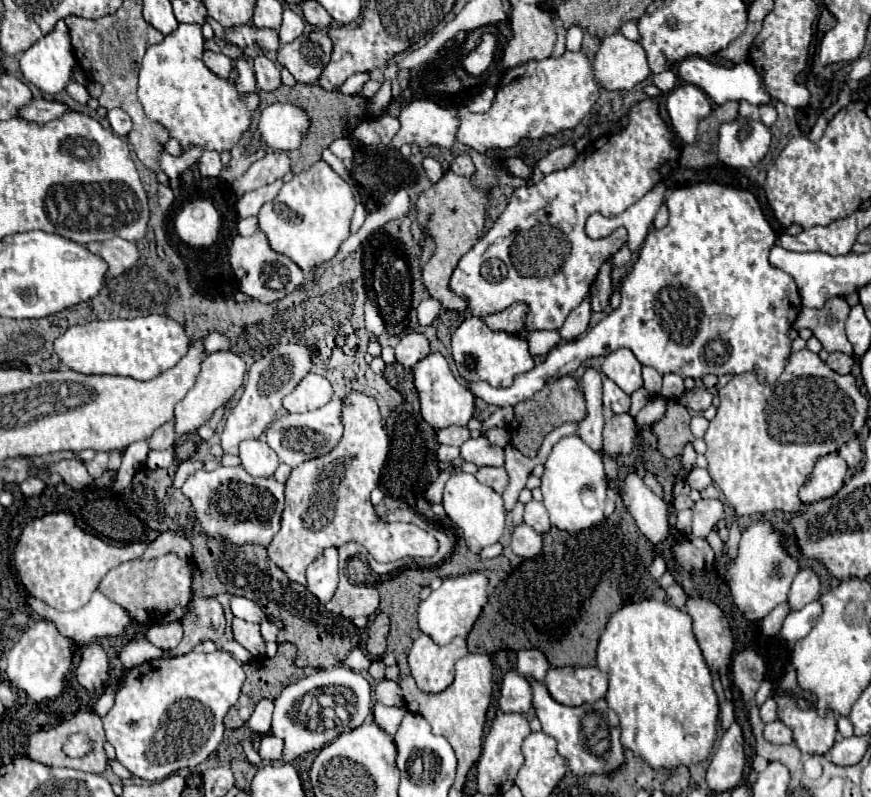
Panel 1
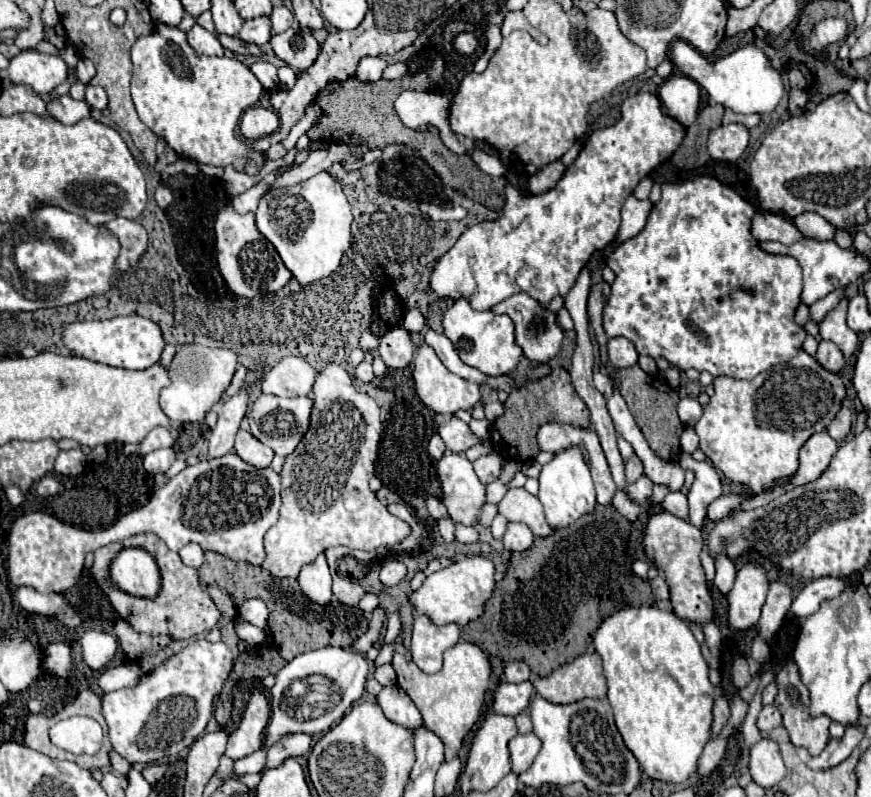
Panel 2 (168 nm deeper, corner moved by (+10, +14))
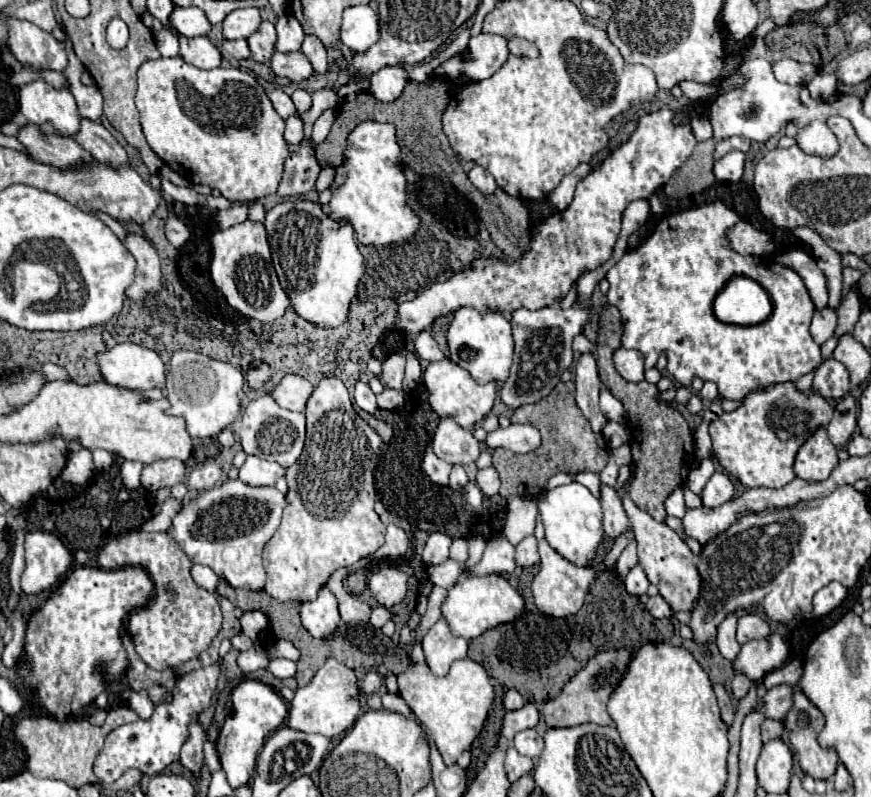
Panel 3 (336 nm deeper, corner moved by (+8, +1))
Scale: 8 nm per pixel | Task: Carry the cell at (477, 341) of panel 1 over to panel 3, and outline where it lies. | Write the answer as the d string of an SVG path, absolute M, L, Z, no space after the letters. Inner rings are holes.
M460 307L454 313L454 321L448 329L448 347L450 359L462 369L466 369L480 385L486 385L490 381L506 381L506 375L510 373L512 365L514 341L510 321L500 311L476 311L474 307Z

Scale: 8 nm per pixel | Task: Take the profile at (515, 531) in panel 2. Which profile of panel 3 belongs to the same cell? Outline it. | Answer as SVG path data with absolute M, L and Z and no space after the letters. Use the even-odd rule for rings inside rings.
M528 535L518 547L516 547L516 563L520 567L532 567L534 563L540 561L538 555L538 541L534 535Z

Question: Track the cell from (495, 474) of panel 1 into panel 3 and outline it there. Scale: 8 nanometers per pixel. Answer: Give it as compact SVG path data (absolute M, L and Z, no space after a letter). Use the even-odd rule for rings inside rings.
M486 467L486 469L480 469L478 475L476 475L476 483L478 487L482 489L482 493L486 497L494 497L500 489L500 479L498 479L498 471L494 467Z

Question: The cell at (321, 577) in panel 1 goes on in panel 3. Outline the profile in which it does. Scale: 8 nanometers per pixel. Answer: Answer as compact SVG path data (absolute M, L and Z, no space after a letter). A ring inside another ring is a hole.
M322 587L314 603L304 603L300 615L302 615L302 625L316 639L330 637L340 623L338 603L336 597L328 591L328 587Z

